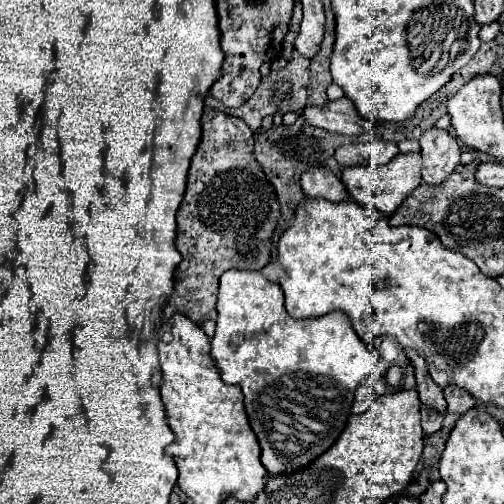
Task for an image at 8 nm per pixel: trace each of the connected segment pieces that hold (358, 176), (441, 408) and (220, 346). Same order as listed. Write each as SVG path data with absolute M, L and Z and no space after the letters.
M397 154L389 164L371 168L371 166L347 166L341 172L341 180L347 192L363 206L375 208L383 214L393 214L397 206L421 184L421 154Z
M407 350L407 356L411 358L411 362L415 364L415 378L417 378L417 392L423 404L435 408L439 414L445 414L445 398L443 398L443 390L439 388L439 384L433 382L433 378L427 372L427 364L425 360L415 352L415 350Z
M227 270L219 280L217 330L211 340L211 358L225 384L239 384L245 394L249 424L261 444L261 462L271 476L305 468L323 454L343 432L351 414L357 384L367 386L377 356L355 336L345 312L331 312L321 318L295 320L285 310L279 284L269 282L261 272Z

